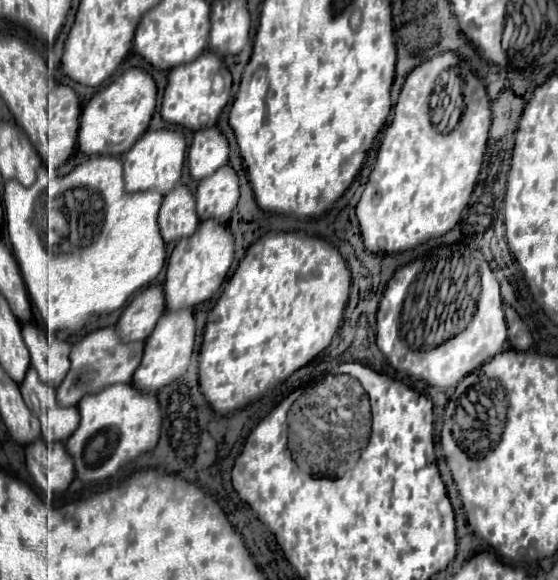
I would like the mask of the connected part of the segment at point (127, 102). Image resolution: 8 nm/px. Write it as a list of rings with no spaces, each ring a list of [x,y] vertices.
[[[128,68],[98,90],[82,110],[78,146],[84,154],[124,154],[148,128],[156,108],[156,82],[142,68]]]

